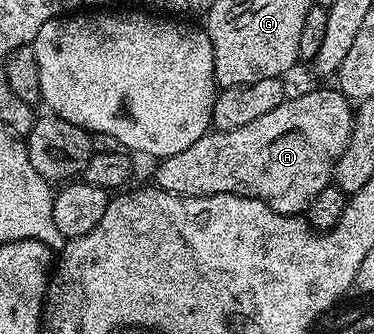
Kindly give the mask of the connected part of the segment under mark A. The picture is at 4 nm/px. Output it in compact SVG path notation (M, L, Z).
M337 87L310 89L299 97L287 96L280 103L280 107L272 107L268 115L260 115L260 119L255 119L244 127L236 127L232 131L208 131L200 139L196 139L192 147L187 147L171 157L161 158L157 162L158 170L154 173L158 180L155 181L157 188L172 195L189 197L231 193L260 199L278 213L305 214L316 195L320 195L324 187L332 184L334 165L340 155L344 155L348 139L354 130L354 116L351 98L344 96Z

